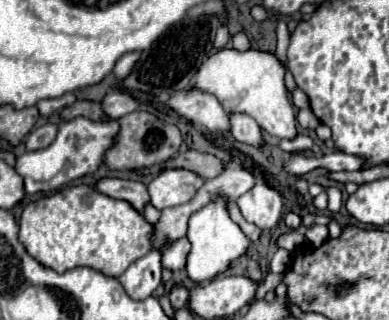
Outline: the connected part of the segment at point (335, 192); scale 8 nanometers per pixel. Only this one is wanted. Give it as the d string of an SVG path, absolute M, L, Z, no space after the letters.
M336 187L328 189L328 211L336 213L340 207L342 207L342 193L340 193L340 189L336 189Z

